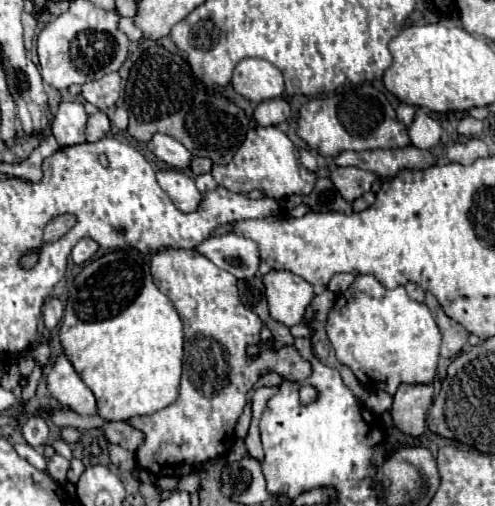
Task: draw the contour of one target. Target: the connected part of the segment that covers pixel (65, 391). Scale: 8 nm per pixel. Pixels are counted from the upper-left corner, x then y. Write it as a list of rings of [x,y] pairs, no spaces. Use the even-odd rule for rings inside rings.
[[[61,353],[51,365],[47,375],[47,389],[63,407],[79,415],[95,415],[95,397],[81,381],[65,353]]]

